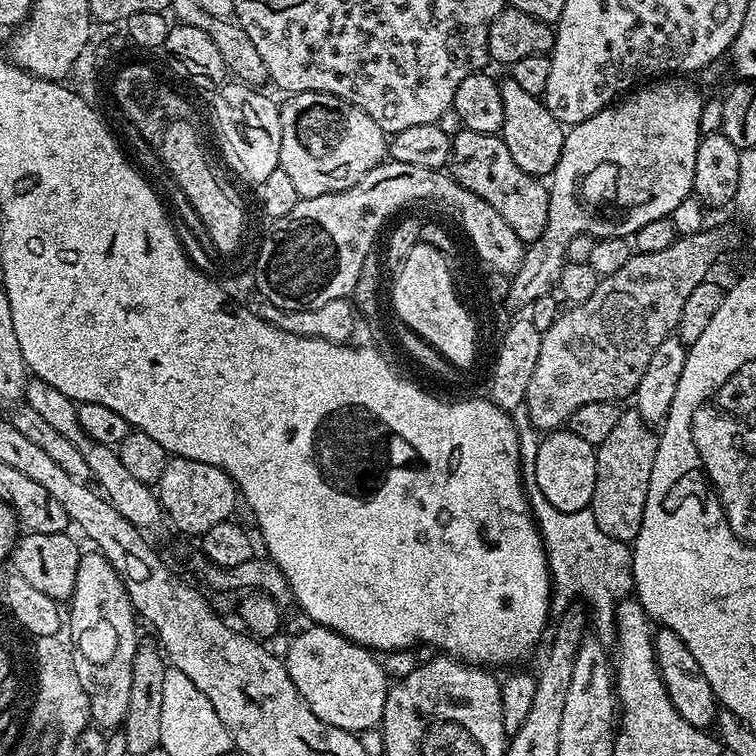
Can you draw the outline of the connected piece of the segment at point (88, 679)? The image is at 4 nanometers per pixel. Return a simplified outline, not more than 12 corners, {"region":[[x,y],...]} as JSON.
{"region":[[99,550],[78,562],[66,624],[91,723],[130,699],[138,617]]}

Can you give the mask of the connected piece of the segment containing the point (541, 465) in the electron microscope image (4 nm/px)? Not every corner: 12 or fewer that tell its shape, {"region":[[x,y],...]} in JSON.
{"region":[[567,430],[540,441],[532,480],[555,509],[591,505],[596,448]]}

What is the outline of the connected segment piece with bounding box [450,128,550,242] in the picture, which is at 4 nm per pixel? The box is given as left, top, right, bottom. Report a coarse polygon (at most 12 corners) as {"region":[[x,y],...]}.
{"region":[[491,132],[452,136],[450,175],[537,240],[549,185]]}

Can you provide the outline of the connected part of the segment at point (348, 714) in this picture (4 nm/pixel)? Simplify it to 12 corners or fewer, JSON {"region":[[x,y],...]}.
{"region":[[308,626],[283,657],[322,722],[363,733],[390,679],[373,653]]}

